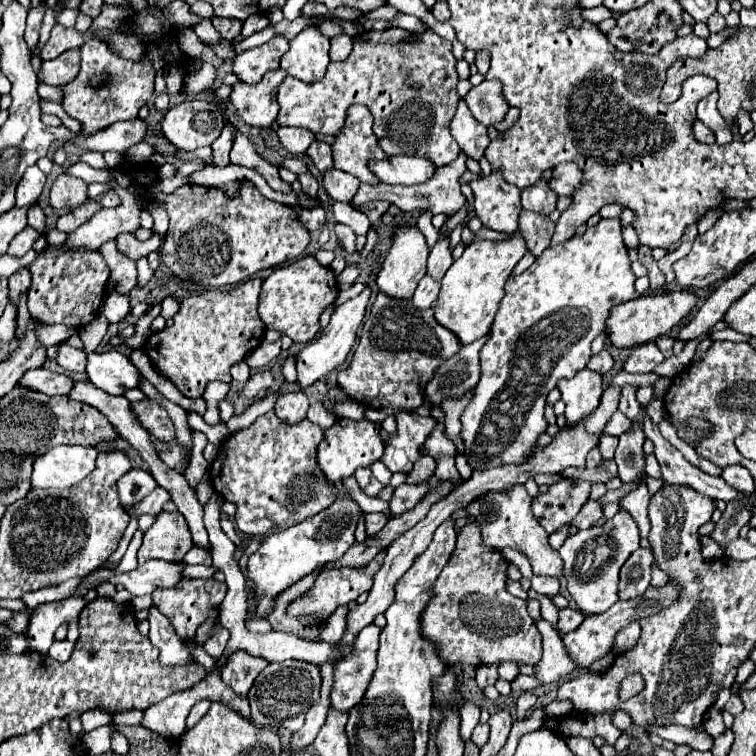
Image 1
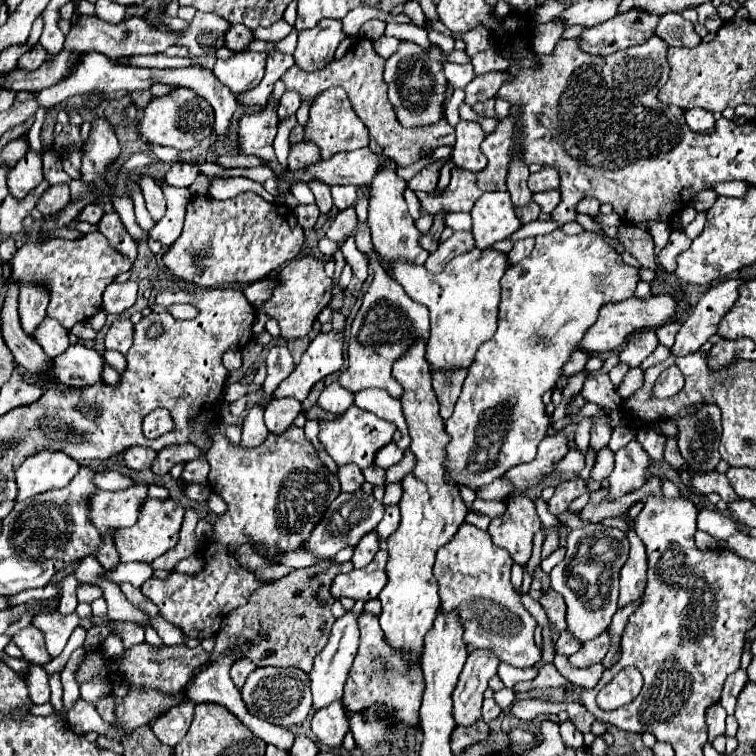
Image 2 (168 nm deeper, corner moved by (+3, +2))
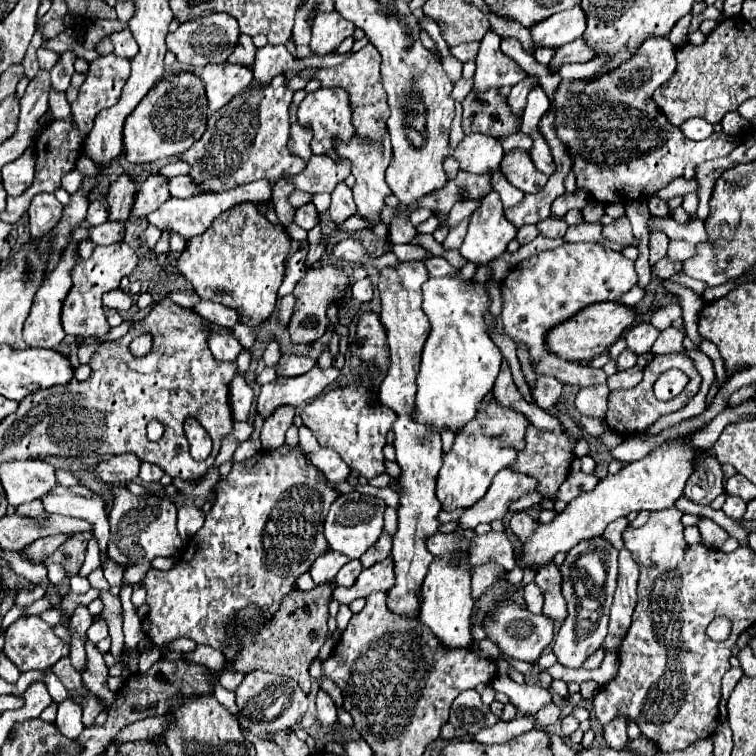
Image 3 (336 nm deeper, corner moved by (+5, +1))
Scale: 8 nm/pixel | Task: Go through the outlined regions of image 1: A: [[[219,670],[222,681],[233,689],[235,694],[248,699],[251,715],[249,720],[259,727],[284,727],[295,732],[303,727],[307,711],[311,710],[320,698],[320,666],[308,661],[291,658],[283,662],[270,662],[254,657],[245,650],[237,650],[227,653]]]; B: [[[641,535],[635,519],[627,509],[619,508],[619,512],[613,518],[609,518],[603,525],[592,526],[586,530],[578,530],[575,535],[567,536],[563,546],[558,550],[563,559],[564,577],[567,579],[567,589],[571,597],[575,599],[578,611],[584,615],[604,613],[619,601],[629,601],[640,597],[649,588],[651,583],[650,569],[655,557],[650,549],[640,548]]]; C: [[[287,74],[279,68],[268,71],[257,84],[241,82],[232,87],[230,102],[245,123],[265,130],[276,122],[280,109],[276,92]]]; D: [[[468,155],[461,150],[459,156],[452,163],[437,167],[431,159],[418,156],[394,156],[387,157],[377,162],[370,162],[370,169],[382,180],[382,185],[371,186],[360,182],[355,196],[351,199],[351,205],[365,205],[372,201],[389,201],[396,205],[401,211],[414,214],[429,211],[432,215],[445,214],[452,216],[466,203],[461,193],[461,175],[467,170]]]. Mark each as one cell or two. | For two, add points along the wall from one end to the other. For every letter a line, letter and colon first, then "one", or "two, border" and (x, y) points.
A: two, border (270, 662), (254, 679), (246, 694), (246, 698)
B: two, border (639, 548), (620, 567), (617, 580), (618, 599)
C: one
D: two, border (438, 167), (432, 177), (425, 182), (409, 185), (382, 183)

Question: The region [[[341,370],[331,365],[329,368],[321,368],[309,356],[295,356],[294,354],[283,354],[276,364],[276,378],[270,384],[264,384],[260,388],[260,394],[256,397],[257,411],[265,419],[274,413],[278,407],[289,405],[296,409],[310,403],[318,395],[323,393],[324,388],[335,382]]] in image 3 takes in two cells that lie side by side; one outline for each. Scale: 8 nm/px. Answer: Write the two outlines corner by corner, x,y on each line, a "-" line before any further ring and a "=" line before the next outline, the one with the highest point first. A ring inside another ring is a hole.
283,354
276,364
277,377
296,377
315,366
315,361
309,356
295,356
294,354
=
315,363
311,370
300,376
278,377
270,384
261,386
255,400
257,411
266,419
284,405
300,409
321,395
324,388
337,380
340,372
336,366
321,368

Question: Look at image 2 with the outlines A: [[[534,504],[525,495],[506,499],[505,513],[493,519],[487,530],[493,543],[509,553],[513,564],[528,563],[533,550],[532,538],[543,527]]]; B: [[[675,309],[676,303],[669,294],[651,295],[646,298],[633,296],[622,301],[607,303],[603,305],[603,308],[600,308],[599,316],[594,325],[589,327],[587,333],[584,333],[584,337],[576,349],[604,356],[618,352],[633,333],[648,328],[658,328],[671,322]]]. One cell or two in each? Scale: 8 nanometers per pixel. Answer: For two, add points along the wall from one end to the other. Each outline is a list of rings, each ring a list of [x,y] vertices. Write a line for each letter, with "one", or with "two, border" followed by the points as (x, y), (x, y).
A: one
B: one

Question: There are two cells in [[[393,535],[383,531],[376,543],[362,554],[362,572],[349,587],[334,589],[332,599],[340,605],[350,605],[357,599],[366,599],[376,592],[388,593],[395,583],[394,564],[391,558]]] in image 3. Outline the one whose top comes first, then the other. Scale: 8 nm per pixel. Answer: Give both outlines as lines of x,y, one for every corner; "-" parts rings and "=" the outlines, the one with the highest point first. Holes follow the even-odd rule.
383,531
381,537
378,538
376,543
370,546
369,550
366,550
362,554
360,560
362,561
362,567
368,568
376,562
380,562
385,558
391,557
393,543
393,535
=
389,557
368,568
363,568
352,586
334,589
332,599
338,600
340,605
350,605
352,601
366,599
372,593
388,593
394,583
393,558

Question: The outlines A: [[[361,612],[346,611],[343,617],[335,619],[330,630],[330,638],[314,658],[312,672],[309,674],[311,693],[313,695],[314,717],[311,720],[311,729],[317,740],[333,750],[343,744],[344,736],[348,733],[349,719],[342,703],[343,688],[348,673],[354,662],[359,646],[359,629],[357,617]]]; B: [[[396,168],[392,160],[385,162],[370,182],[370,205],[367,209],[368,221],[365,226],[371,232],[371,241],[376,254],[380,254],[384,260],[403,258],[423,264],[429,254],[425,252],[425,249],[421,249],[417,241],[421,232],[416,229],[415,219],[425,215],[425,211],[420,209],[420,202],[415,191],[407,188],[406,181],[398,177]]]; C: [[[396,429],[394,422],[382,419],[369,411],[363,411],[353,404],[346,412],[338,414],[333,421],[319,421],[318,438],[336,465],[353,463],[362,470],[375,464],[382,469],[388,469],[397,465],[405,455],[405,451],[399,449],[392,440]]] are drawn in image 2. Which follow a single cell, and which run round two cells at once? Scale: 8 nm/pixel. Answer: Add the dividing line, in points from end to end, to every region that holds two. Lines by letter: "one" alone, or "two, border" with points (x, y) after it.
A: two, border (341, 700), (334, 700), (314, 711)
B: two, border (407, 188), (402, 196), (409, 214), (414, 219)
C: two, border (392, 442), (386, 444), (374, 456), (375, 463)

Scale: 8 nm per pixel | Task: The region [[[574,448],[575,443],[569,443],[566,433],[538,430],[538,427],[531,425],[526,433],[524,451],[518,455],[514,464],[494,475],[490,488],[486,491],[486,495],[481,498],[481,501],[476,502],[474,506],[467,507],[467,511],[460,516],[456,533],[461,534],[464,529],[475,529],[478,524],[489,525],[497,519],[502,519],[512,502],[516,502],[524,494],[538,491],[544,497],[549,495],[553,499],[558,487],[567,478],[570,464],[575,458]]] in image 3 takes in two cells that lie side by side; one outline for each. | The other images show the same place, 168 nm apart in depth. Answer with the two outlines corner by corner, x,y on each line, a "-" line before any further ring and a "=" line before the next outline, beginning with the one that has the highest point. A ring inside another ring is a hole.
531,425
526,433
524,451
518,455
516,462
510,465
509,468
534,476
534,478
539,480
537,491
544,497
549,495
553,499
558,487
567,478
570,464
575,458
574,448
575,443
569,443
566,433
552,433
550,431
538,430
538,427
=
506,467
494,475
486,495
474,506
467,507
467,511
460,516
456,533
463,533
464,529
475,529
476,525
491,524
497,519
502,519
509,510
512,502
524,494
537,492
539,480
534,476
518,472

